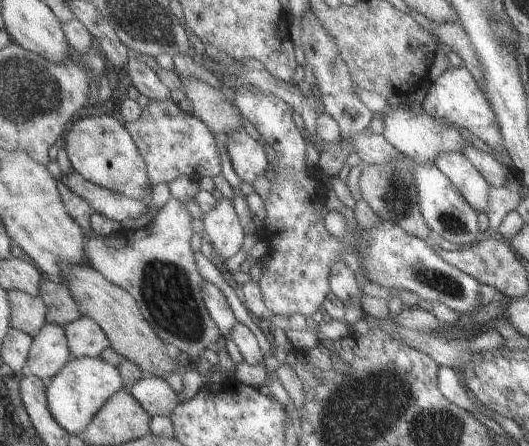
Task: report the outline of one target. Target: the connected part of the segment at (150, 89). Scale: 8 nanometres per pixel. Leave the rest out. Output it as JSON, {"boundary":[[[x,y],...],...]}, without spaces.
{"boundary":[[[129,57],[124,69],[132,78],[133,85],[140,94],[144,94],[149,99],[170,99],[170,88],[160,80],[156,71],[152,70],[148,64],[134,57]]]}

